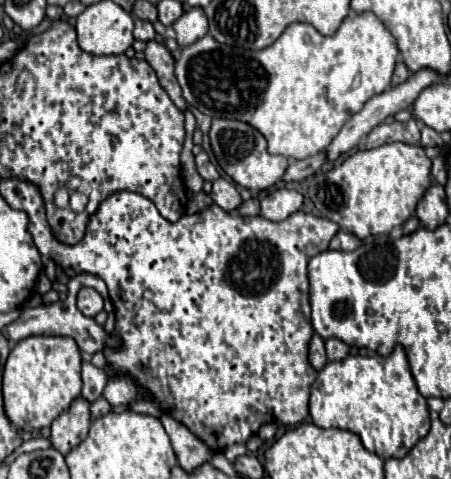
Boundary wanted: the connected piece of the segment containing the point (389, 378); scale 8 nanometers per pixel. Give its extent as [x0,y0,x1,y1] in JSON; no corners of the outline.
[309,346,429,458]

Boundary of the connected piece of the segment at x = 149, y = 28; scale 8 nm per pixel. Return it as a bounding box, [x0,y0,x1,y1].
[135,18,155,42]

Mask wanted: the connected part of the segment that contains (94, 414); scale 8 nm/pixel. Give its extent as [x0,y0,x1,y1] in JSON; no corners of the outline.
[91,396,111,420]

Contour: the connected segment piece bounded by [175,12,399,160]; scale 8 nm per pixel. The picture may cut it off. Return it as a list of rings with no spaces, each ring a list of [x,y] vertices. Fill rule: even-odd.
[[[365,12],[345,18],[335,36],[323,36],[311,24],[295,22],[285,28],[285,32],[269,48],[263,50],[243,50],[219,44],[207,34],[181,50],[181,58],[175,62],[175,74],[187,104],[199,108],[211,118],[233,118],[247,122],[265,136],[269,144],[267,150],[271,154],[303,160],[325,150],[341,126],[355,112],[359,112],[371,96],[377,96],[389,88],[397,54],[399,50],[391,32],[375,14]],[[357,76],[359,86],[353,84]]]

